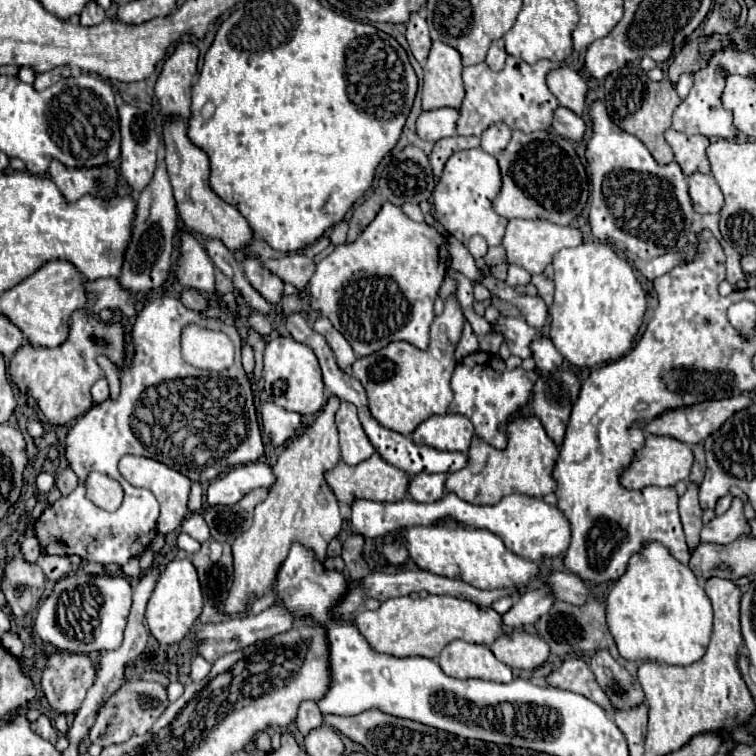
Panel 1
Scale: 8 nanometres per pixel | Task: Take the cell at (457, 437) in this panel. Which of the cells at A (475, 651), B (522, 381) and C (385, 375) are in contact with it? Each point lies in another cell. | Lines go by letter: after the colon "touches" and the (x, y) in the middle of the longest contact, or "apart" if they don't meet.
A: apart
B: touches (465, 416)
C: touches (428, 418)

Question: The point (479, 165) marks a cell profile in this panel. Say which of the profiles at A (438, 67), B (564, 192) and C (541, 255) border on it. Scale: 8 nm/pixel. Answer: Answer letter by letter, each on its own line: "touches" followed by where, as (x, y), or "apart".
A: apart
B: touches (498, 191)
C: touches (504, 232)

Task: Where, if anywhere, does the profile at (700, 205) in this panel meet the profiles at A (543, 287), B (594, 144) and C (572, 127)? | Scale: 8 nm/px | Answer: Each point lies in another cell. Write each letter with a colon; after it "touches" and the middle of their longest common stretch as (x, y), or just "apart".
A: apart
B: touches (692, 205)
C: apart

